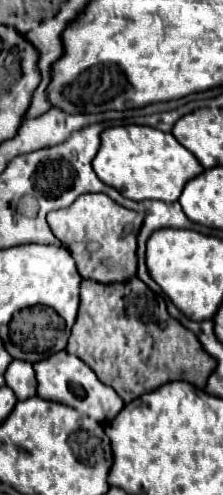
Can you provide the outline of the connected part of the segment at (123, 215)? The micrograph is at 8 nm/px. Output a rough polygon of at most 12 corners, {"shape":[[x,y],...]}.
{"shape":[[104,193],[50,213],[84,279],[136,273],[142,213]]}

